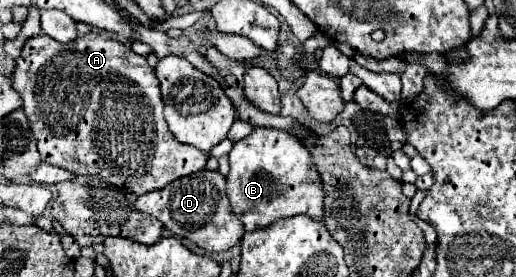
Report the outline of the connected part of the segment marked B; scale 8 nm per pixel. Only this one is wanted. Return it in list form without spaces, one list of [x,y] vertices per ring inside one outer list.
[[[254,128],[250,136],[232,146],[226,194],[248,232],[296,214],[306,214],[312,220],[324,214],[324,190],[310,152],[298,138],[274,128]]]

